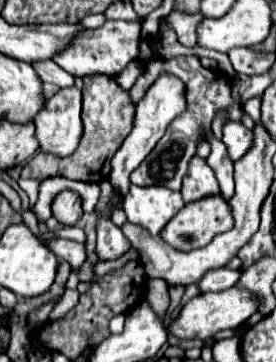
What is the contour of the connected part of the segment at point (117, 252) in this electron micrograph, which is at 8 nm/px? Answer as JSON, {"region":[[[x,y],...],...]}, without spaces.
{"region":[[[105,180],[99,184],[101,188],[101,196],[95,208],[95,216],[97,216],[97,256],[103,260],[111,260],[111,258],[119,258],[123,256],[131,244],[125,238],[125,234],[111,222],[109,216],[109,202],[113,196],[113,186]]]}

